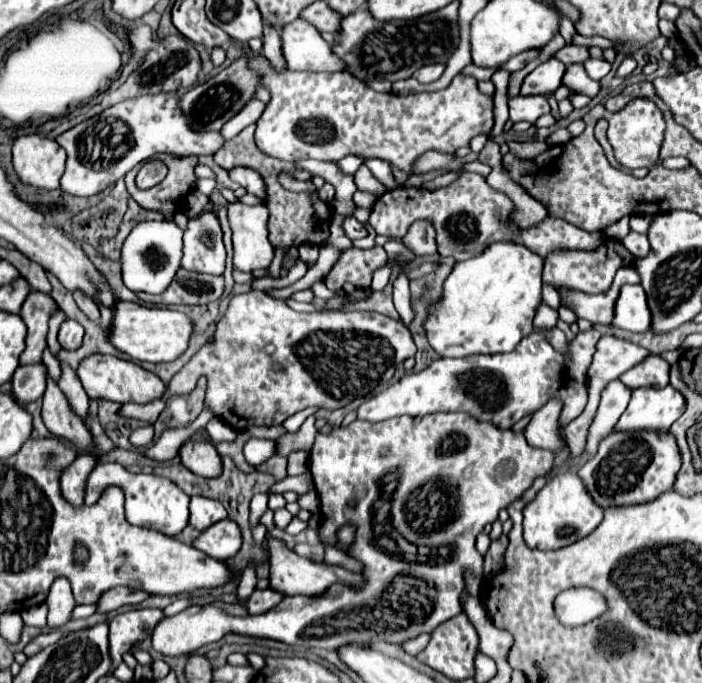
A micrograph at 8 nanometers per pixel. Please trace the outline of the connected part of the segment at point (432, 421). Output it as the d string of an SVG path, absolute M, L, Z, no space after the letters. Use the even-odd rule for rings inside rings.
M438 412L416 418L398 416L386 422L354 420L346 428L334 428L330 434L318 434L310 450L310 472L312 478L316 474L316 490L322 502L318 536L322 542L334 544L340 526L356 524L356 542L350 548L350 554L366 566L364 576L370 586L366 586L362 594L350 594L350 590L334 586L334 590L322 598L282 598L276 608L260 616L232 616L216 606L190 606L172 618L160 620L152 634L152 646L166 656L180 656L214 644L226 634L242 634L290 646L336 650L346 642L366 642L370 646L374 640L384 640L402 644L424 632L432 632L438 624L462 612L460 594L464 590L464 570L468 568L478 576L482 574L482 554L474 546L478 532L482 532L486 524L492 524L502 508L508 508L508 504L518 500L536 478L548 476L552 464L554 452L530 446L524 432L502 430L492 422L480 422L464 412ZM380 518L386 518L386 522L410 544L434 550L430 552L430 562L406 562L378 550L372 532L376 524L380 524Z

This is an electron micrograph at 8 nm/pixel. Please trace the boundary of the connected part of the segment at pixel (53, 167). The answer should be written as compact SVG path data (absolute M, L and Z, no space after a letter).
M40 134L18 136L14 140L12 154L14 154L12 160L14 170L18 172L24 184L32 184L48 190L60 186L66 152L58 146L56 140Z

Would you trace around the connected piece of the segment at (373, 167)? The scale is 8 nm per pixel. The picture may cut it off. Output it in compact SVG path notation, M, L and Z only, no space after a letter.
M374 158L374 160L366 160L366 166L370 168L370 172L372 172L388 190L392 190L392 188L398 186L398 184L394 182L392 174L390 174L390 164L388 164L388 162L382 162L382 160Z

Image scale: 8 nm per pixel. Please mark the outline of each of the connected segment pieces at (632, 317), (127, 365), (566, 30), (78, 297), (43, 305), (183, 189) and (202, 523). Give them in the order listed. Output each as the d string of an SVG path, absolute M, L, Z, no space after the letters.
M640 284L622 286L612 324L618 328L624 328L624 330L630 330L630 332L650 330L652 316L650 316L646 292Z
M92 354L80 362L76 374L78 374L86 394L92 400L112 400L112 402L120 402L120 404L126 404L126 402L148 404L152 400L158 400L166 390L164 382L156 374L140 368L132 360L120 360L116 356Z
M561 14L560 18L560 34L565 39L566 45L571 44L572 37L576 34L573 22L564 14Z
M74 294L74 300L76 300L78 308L80 308L92 322L98 322L98 320L100 320L100 310L98 310L98 306L94 306L94 302L90 302L88 298L82 298L82 294Z
M32 290L24 300L20 316L28 326L28 336L26 336L26 350L20 358L20 364L42 360L42 352L46 348L48 322L56 308L58 304L52 300L52 296L38 290Z
M164 156L164 162L168 166L168 176L154 186L154 190L138 190L134 186L134 178L138 170L132 170L124 176L128 194L146 210L160 212L166 220L174 220L176 212L180 212L186 206L188 194L196 190L196 176L194 168L198 164L196 156L182 158L170 158Z
M194 496L190 498L190 526L196 530L206 530L208 526L226 518L226 508L210 498Z

